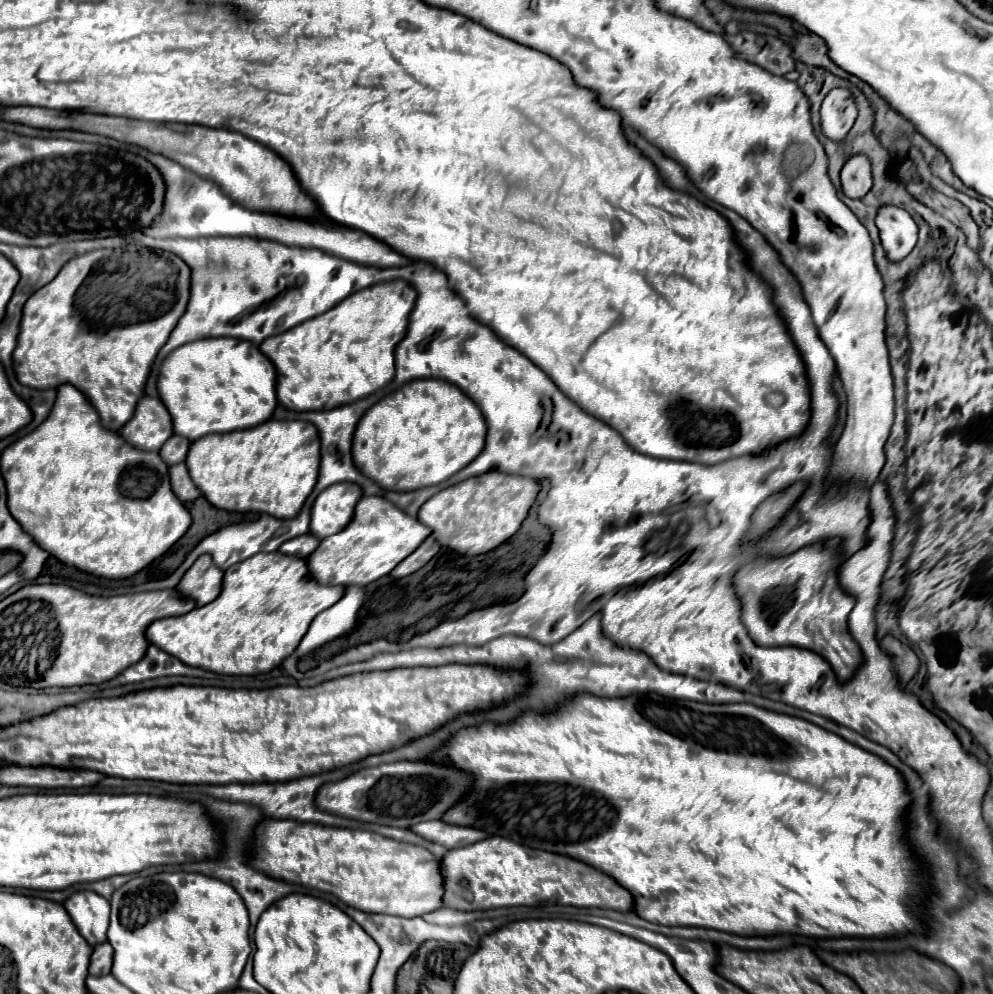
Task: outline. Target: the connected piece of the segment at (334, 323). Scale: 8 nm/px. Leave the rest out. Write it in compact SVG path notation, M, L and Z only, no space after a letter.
M380 282L284 334L266 338L260 350L276 366L278 404L296 412L328 410L356 402L388 384L394 376L394 348L406 334L414 300L416 290L408 282Z

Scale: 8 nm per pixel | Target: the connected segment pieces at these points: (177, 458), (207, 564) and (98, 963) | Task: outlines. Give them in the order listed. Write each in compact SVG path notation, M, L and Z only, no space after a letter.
M172 436L166 440L166 444L160 448L158 454L168 466L172 466L178 462L184 462L188 448L190 448L190 440L184 440L184 436Z
M208 554L200 556L192 568L184 574L180 584L176 586L184 596L194 598L198 606L206 606L208 602L216 600L222 586L222 570L212 564Z
M108 942L96 944L92 958L90 958L90 974L92 976L102 976L102 974L110 974L112 968L112 946Z

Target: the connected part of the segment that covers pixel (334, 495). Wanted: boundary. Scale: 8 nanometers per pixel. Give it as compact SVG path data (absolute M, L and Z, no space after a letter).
M332 484L322 490L312 504L310 532L320 540L340 532L350 522L360 496L356 484Z

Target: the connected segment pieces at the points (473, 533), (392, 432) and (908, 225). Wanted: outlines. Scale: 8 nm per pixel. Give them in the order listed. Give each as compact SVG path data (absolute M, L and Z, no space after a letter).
M486 472L434 494L426 504L422 504L418 520L432 530L442 546L448 546L464 556L478 556L494 550L518 532L538 496L538 490L540 484L532 478Z
M420 378L404 384L378 404L366 410L360 418L352 438L352 458L356 468L374 480L384 490L418 490L440 484L470 464L484 448L486 424L480 408L464 396L464 392L448 382L434 378Z
M882 208L876 216L880 240L890 262L904 260L918 242L918 226L902 208Z

